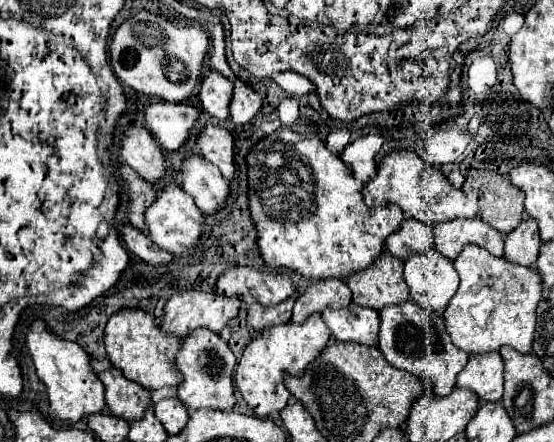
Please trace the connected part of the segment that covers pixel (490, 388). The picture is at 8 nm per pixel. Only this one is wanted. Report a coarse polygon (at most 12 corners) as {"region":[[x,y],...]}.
{"region":[[470,355],[458,387],[484,401],[502,397],[502,357]]}

